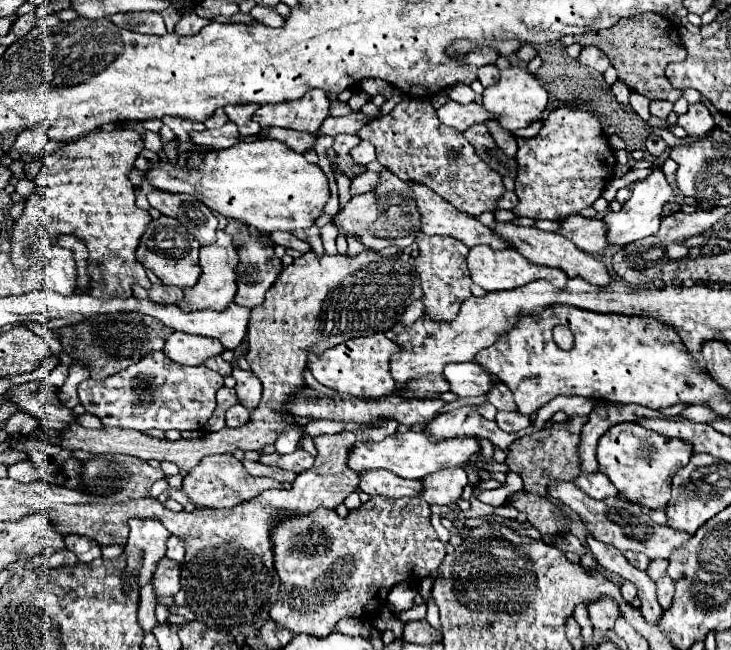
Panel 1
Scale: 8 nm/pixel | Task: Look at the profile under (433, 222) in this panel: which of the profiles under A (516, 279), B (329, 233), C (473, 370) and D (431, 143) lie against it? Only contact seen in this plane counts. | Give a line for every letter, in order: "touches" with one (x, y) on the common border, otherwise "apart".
A: touches (489, 246)
B: apart
C: apart
D: touches (442, 197)

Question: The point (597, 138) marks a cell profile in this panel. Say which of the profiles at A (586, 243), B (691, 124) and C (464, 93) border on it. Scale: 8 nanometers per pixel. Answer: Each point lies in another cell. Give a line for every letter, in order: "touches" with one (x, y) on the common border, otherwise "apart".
A: touches (569, 216)
B: apart
C: apart

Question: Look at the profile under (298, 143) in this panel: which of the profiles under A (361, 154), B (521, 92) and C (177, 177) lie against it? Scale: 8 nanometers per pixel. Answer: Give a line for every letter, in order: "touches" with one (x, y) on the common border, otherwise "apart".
A: apart
B: apart
C: touches (281, 142)

